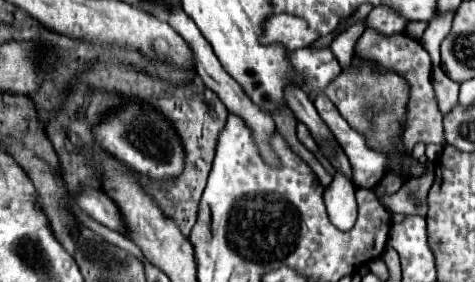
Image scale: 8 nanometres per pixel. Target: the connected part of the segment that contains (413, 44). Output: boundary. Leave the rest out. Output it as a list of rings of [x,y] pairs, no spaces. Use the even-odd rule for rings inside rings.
[[[365,30],[363,36],[357,40],[355,54],[359,54],[365,60],[377,62],[385,70],[397,72],[399,76],[403,76],[409,82],[411,98],[409,98],[409,104],[407,104],[407,122],[405,122],[405,128],[403,128],[405,148],[411,152],[417,142],[443,146],[445,144],[443,114],[437,108],[435,92],[433,92],[433,86],[431,86],[431,58],[429,58],[429,52],[423,48],[423,44],[419,40],[407,36],[407,34],[383,36],[383,34],[377,34],[375,30]]]

